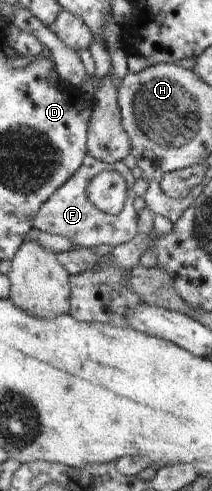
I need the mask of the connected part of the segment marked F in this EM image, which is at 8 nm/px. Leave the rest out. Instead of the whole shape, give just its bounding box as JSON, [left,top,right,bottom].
[34,155,139,248]

